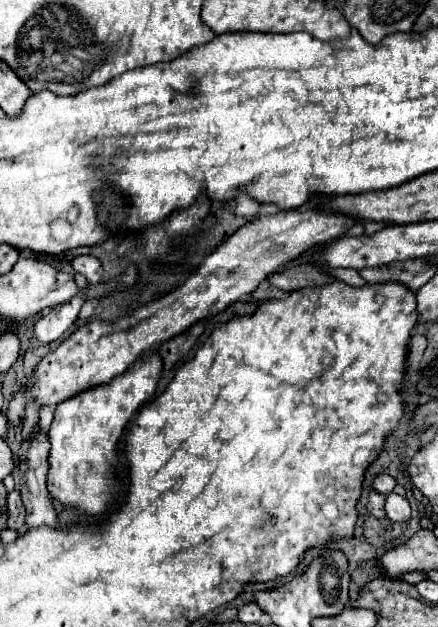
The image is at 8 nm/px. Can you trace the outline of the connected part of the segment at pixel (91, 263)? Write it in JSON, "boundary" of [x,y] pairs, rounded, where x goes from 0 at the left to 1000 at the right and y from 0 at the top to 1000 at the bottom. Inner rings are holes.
{"boundary":[[[199,405],[176,408],[176,411],[162,415],[162,424],[167,424],[171,434],[189,437],[189,440],[199,443],[203,453],[217,456],[217,453],[231,450],[231,437],[235,437],[235,431],[231,431],[231,418],[226,418],[217,408],[199,408]]]}

